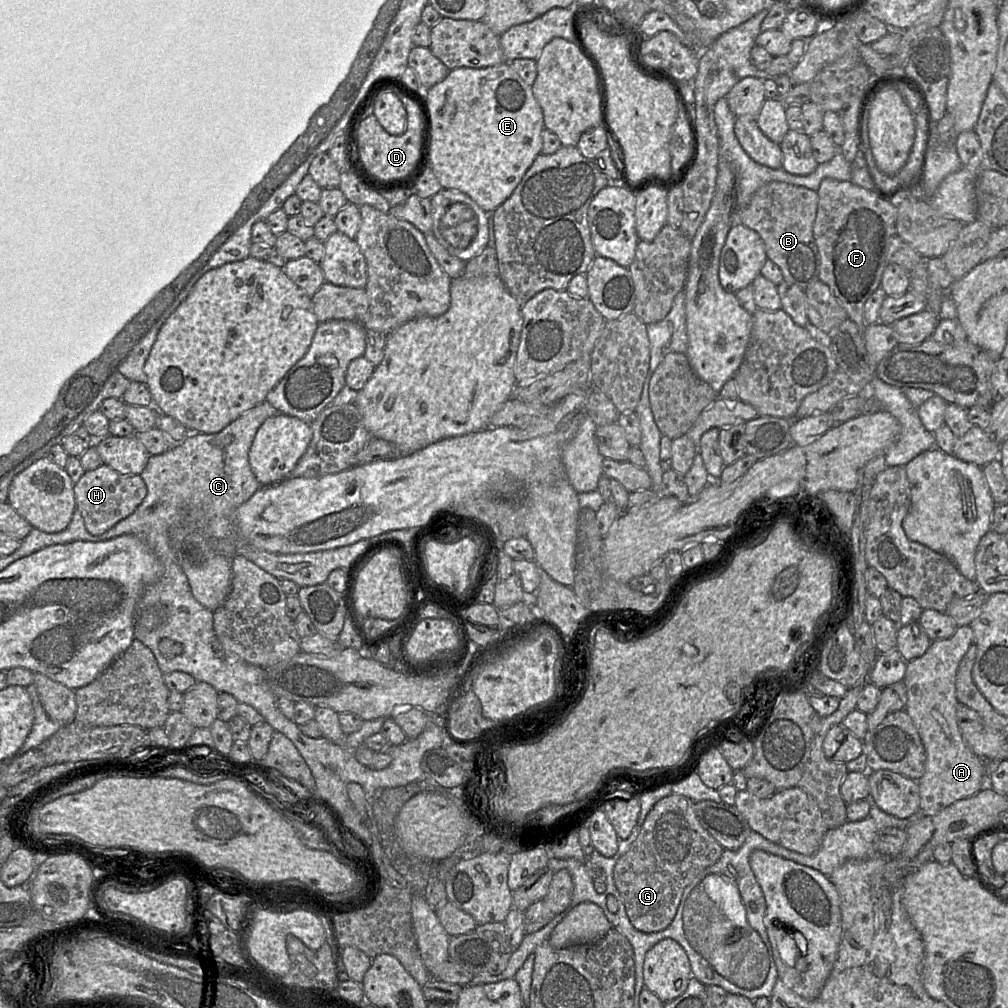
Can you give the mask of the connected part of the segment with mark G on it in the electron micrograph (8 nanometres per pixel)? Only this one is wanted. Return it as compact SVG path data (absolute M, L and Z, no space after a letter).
M674 793L659 800L646 816L636 840L614 867L614 882L624 900L628 918L631 924L642 932L659 932L666 929L676 916L685 888L715 864L724 851L699 823L694 803L686 796Z

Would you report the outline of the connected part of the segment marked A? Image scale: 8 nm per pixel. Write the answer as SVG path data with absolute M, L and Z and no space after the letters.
M958 626L952 637L932 641L924 655L906 665L903 680L907 688L905 711L913 720L926 751L925 772L917 781L920 813L924 815L936 815L954 802L975 795L987 784L986 761L966 744L957 722L957 671L973 643L972 628Z

